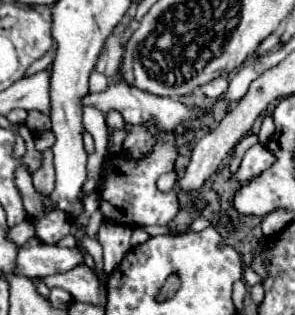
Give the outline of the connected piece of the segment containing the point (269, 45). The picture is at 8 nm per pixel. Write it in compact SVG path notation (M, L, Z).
M272 33L269 35L257 48L257 50L251 55L251 57L259 56L266 53L267 51L273 50L279 44L279 33Z

